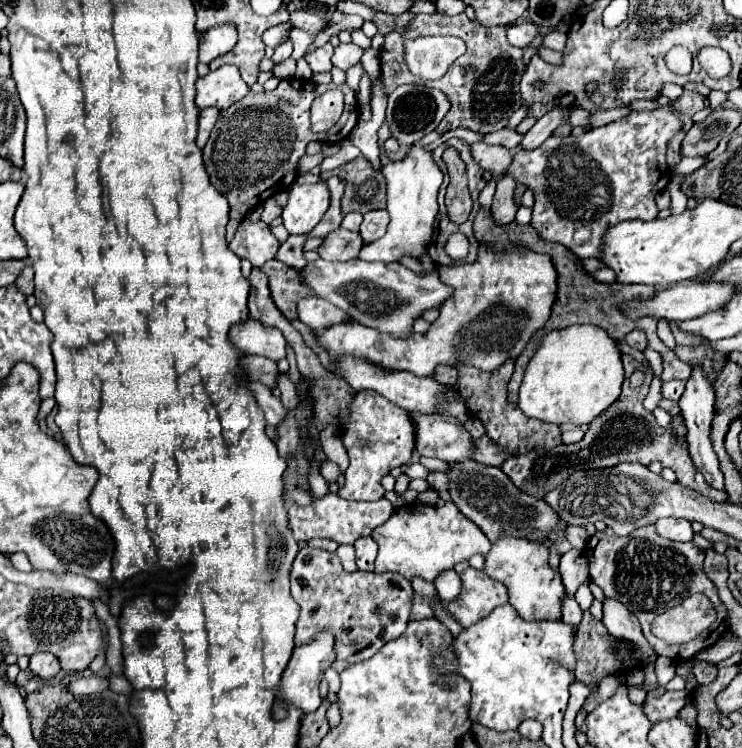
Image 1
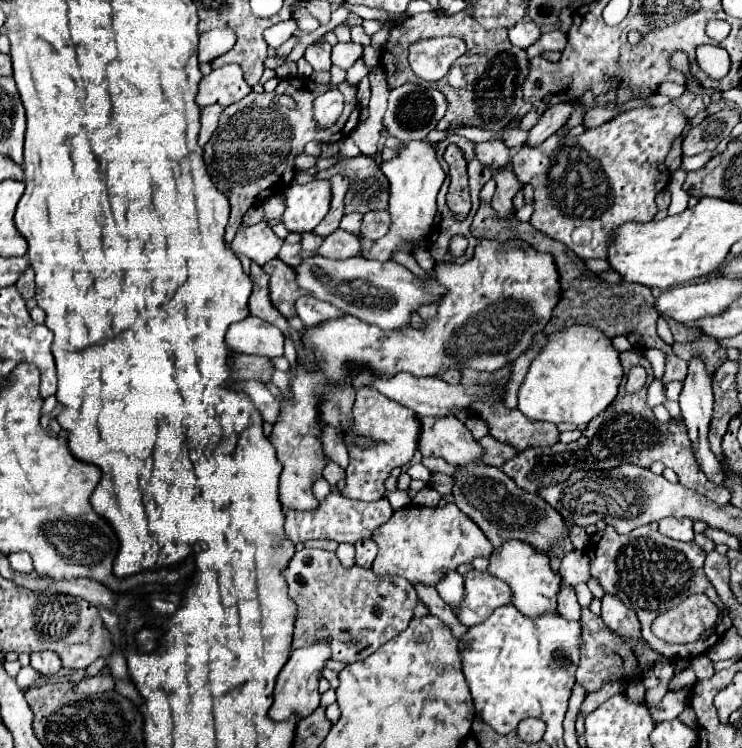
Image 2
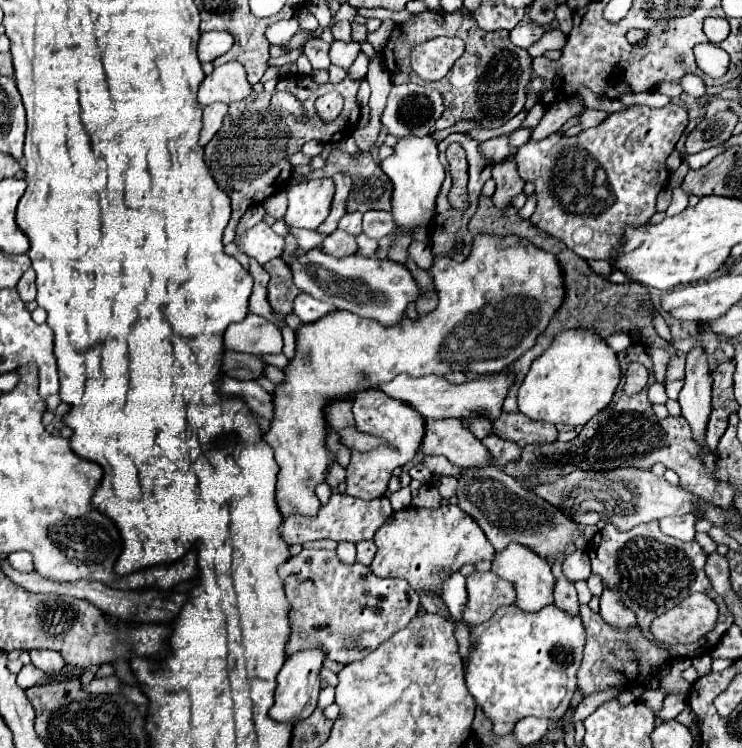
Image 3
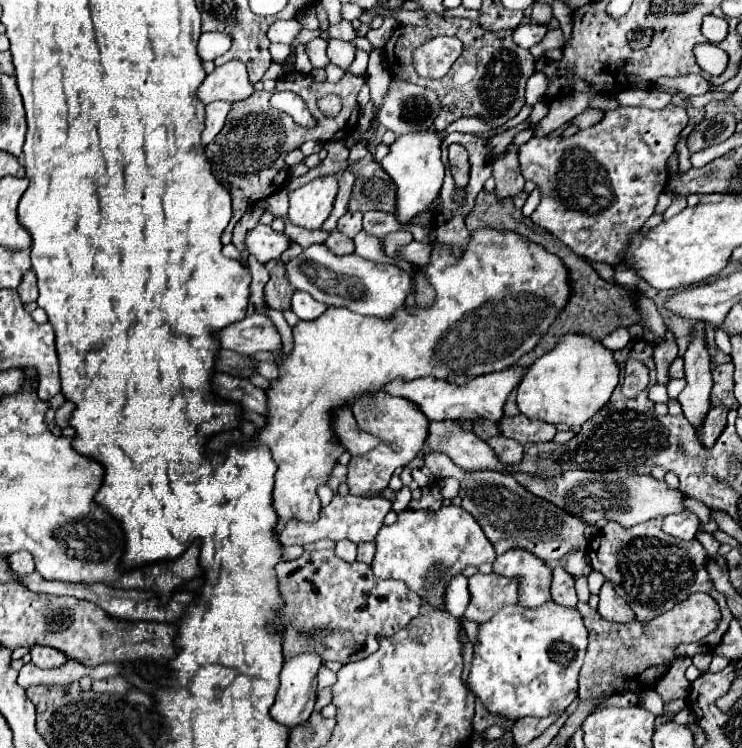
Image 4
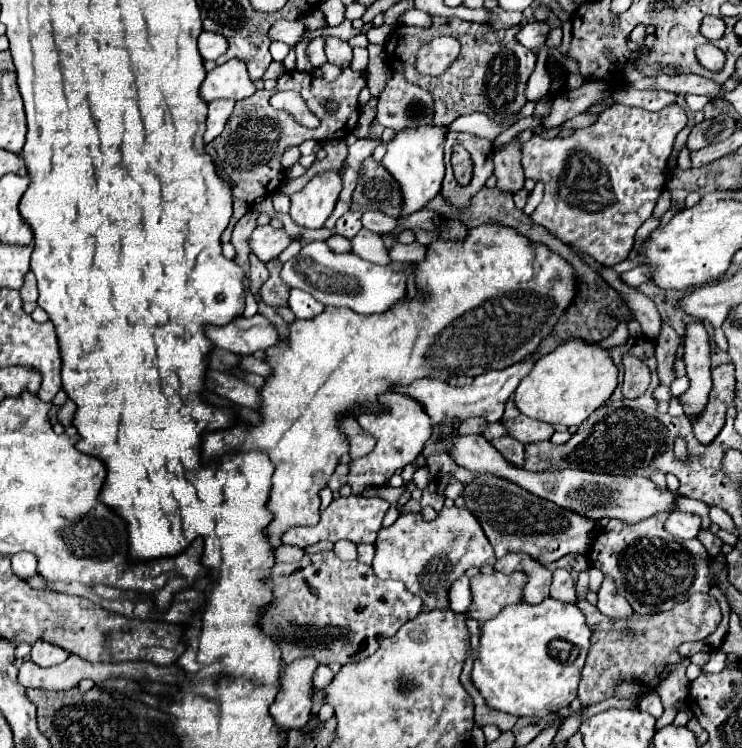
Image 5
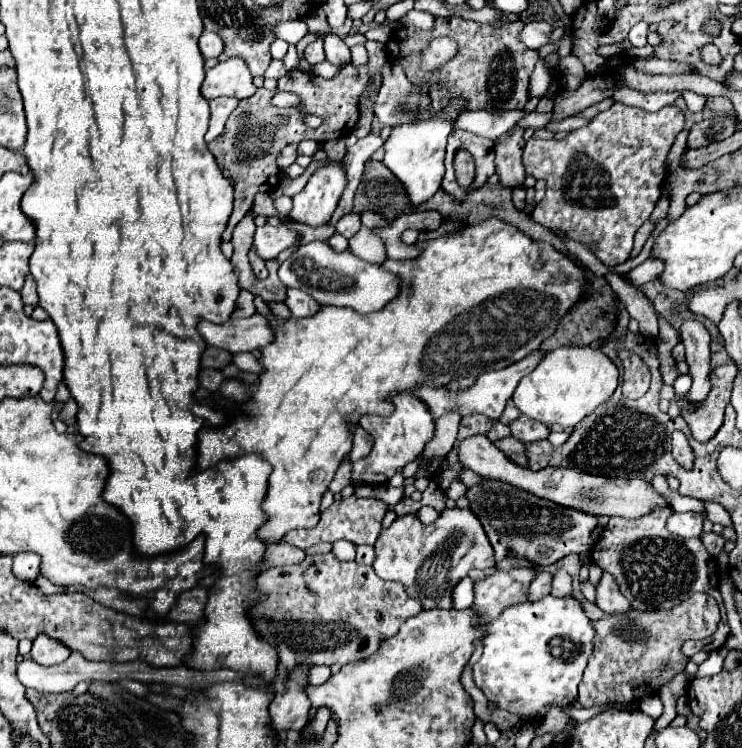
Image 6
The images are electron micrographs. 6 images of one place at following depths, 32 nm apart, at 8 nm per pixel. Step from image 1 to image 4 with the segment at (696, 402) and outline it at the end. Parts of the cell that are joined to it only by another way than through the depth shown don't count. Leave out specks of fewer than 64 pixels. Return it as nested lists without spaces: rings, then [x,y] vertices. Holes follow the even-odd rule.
[[[696,322],[692,326],[692,338],[688,350],[684,352],[686,364],[686,388],[678,396],[678,402],[684,410],[684,416],[692,426],[698,426],[704,412],[708,412],[710,390],[712,390],[712,374],[710,374],[710,354],[706,346],[704,322]]]

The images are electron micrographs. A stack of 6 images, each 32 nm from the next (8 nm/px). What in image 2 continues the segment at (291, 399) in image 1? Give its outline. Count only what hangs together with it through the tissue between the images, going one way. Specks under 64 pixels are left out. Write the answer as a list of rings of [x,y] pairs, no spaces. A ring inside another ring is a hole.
[[[274,370],[274,372],[272,372],[272,383],[281,390],[283,398],[290,398],[290,391],[288,390],[290,385],[290,374],[288,372]]]

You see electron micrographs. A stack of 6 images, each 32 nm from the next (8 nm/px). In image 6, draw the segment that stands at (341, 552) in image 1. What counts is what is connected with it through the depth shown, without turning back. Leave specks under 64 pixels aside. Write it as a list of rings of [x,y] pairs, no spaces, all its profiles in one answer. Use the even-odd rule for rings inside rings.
[[[338,540],[334,542],[332,546],[332,554],[338,558],[338,560],[354,560],[356,556],[356,546],[348,540]]]

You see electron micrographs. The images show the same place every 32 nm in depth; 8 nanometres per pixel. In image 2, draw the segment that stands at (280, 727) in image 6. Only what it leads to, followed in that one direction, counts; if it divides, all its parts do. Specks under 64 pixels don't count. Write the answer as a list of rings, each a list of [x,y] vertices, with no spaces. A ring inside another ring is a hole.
[[[324,642],[308,646],[308,648],[300,648],[298,652],[292,652],[292,656],[288,658],[286,666],[282,668],[282,672],[278,674],[276,680],[276,692],[274,692],[274,704],[270,708],[270,718],[272,720],[288,720],[292,714],[296,714],[298,718],[306,718],[310,716],[318,704],[320,704],[320,692],[318,692],[318,682],[320,682],[320,672],[326,664],[326,660],[330,658],[328,646]]]

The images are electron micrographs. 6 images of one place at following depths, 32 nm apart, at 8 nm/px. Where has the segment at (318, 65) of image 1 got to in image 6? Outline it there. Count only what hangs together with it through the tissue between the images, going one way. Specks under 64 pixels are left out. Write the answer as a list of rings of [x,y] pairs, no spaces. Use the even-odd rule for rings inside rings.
[[[318,38],[316,42],[308,44],[304,48],[304,58],[310,62],[310,64],[316,64],[320,60],[324,60],[324,46],[322,46],[322,38]]]

